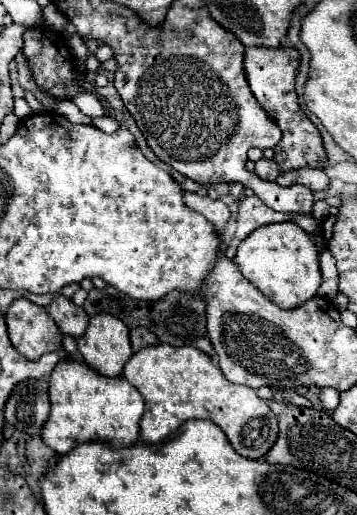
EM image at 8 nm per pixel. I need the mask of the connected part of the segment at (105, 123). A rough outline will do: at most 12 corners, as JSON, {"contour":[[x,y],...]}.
{"contour":[[106,115],[92,123],[107,134],[119,128],[117,121]]}

